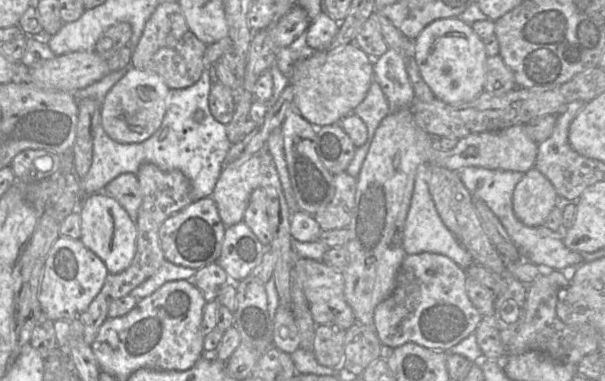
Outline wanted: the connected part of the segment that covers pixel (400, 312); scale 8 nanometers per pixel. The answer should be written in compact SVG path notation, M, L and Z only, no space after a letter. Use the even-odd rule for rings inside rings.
M431 252L406 255L398 270L394 290L374 310L373 327L382 345L395 349L413 342L434 351L449 352L453 346L475 333L482 316L467 295L467 277L466 271L445 255Z

